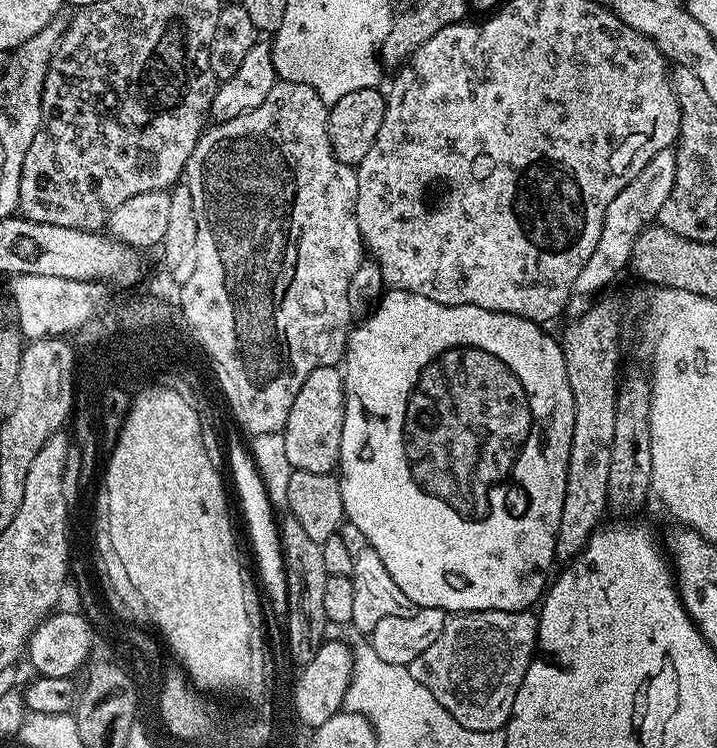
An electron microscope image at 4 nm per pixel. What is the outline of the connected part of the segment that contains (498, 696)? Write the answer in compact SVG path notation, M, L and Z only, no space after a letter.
M482 610L481 612L458 612L449 615L444 621L444 629L442 634L438 634L438 639L425 650L423 654L418 654L418 658L414 658L414 662L410 662L406 666L410 670L410 674L414 674L414 678L418 678L418 682L422 682L422 686L426 686L426 690L430 690L430 694L434 694L434 698L438 698L438 706L442 706L442 710L446 710L454 718L454 722L462 722L462 726L466 726L466 730L478 730L479 732L498 732L507 725L510 718L510 710L514 710L514 698L518 694L518 686L522 686L522 678L526 678L526 670L530 666L536 647L536 625L537 617L531 611L507 612L506 610Z

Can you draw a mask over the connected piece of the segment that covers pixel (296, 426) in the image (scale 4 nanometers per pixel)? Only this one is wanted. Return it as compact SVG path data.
M339 367L319 368L314 370L302 382L298 390L298 398L294 398L294 406L290 406L290 418L286 418L284 441L286 442L286 458L290 458L293 469L301 468L311 472L331 473L340 463L340 447L342 446L342 426L344 425L344 377Z

